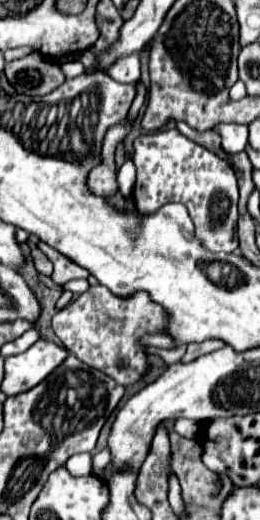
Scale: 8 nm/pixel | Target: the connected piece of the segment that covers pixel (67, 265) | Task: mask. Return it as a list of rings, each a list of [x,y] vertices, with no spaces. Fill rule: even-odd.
[[[38,242],[36,246],[38,246],[38,248],[50,258],[50,262],[54,264],[54,272],[52,272],[50,278],[52,278],[56,284],[64,284],[64,282],[68,282],[68,280],[72,280],[72,278],[88,278],[88,276],[90,276],[84,268],[76,266],[72,260],[64,258],[58,250],[52,250],[48,244]]]

